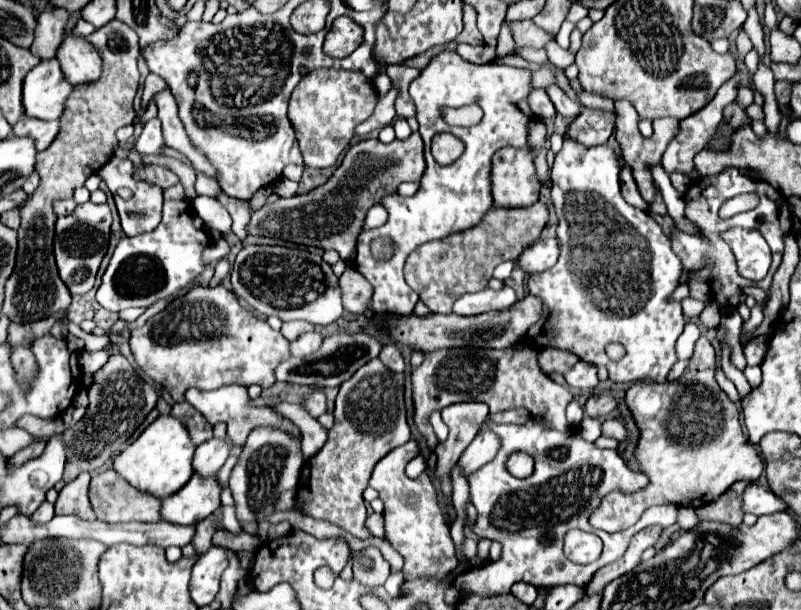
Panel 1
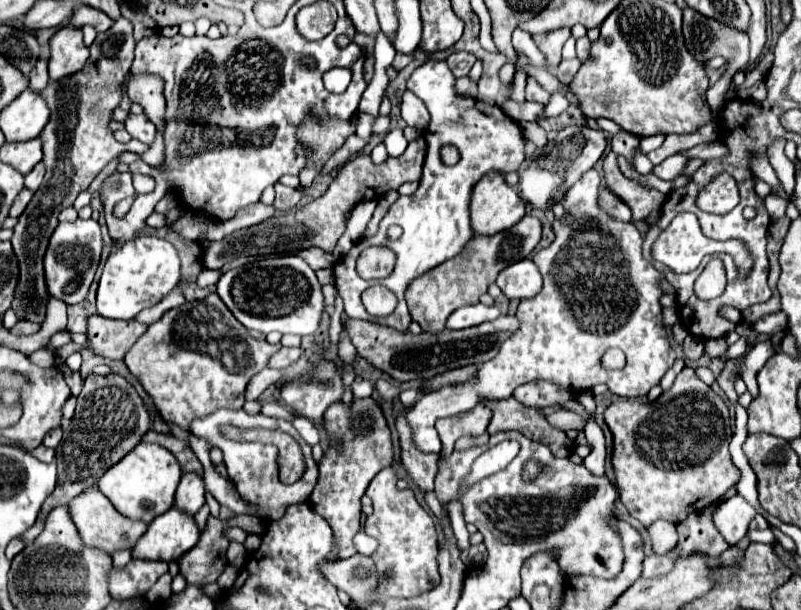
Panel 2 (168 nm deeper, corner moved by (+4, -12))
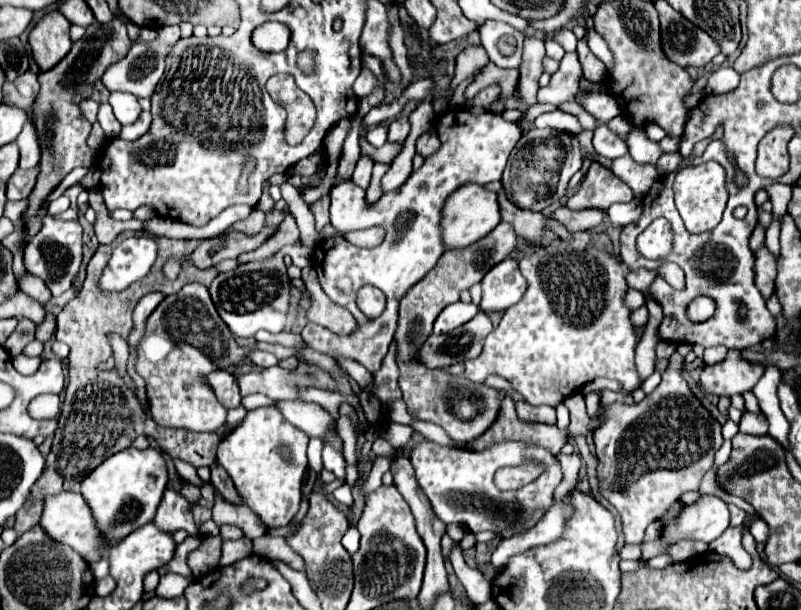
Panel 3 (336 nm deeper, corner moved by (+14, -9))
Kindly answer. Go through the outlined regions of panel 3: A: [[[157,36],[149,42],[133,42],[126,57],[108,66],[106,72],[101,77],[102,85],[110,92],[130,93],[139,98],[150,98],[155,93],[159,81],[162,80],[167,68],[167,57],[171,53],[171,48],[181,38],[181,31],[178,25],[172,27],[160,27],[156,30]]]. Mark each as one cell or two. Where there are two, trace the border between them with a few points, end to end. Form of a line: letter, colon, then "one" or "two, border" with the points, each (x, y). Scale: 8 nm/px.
A: one

